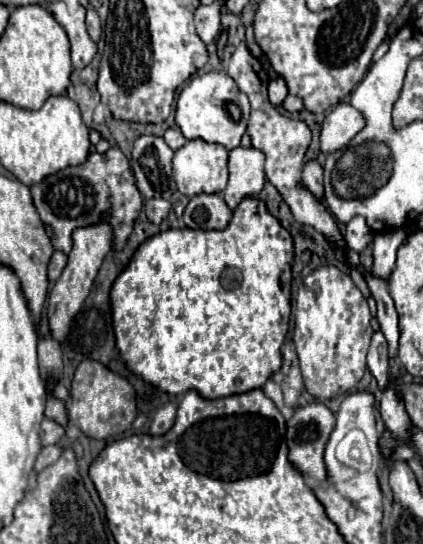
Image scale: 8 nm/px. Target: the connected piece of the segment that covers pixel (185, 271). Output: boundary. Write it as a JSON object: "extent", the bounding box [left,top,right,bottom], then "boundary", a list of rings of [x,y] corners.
{"extent":[110,196,292,398],"boundary":[[[250,196],[234,208],[234,218],[224,230],[176,228],[144,240],[110,292],[116,348],[126,368],[172,396],[196,390],[204,398],[224,398],[262,388],[282,366],[280,346],[291,313],[292,260],[290,232],[268,212],[264,200]]]}

